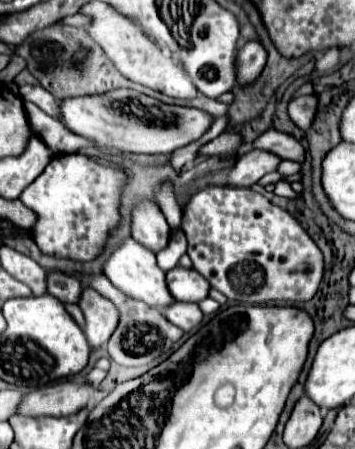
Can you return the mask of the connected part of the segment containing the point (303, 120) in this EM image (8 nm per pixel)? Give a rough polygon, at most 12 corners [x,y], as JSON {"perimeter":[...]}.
{"perimeter":[[298,96],[290,102],[290,118],[302,130],[314,122],[318,96]]}

